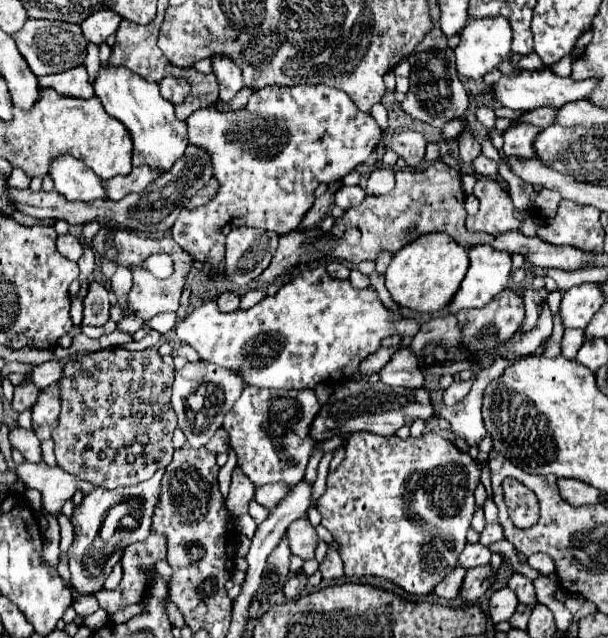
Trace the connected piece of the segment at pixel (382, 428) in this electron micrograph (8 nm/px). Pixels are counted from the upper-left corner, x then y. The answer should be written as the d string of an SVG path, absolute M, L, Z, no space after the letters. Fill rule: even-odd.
M382 381L370 383L370 387L336 387L326 405L320 407L314 417L314 425L310 425L310 437L314 441L324 441L334 435L350 435L354 431L370 431L378 435L394 435L402 425L412 425L414 419L432 419L432 401L426 389L402 389L402 387L386 387Z

